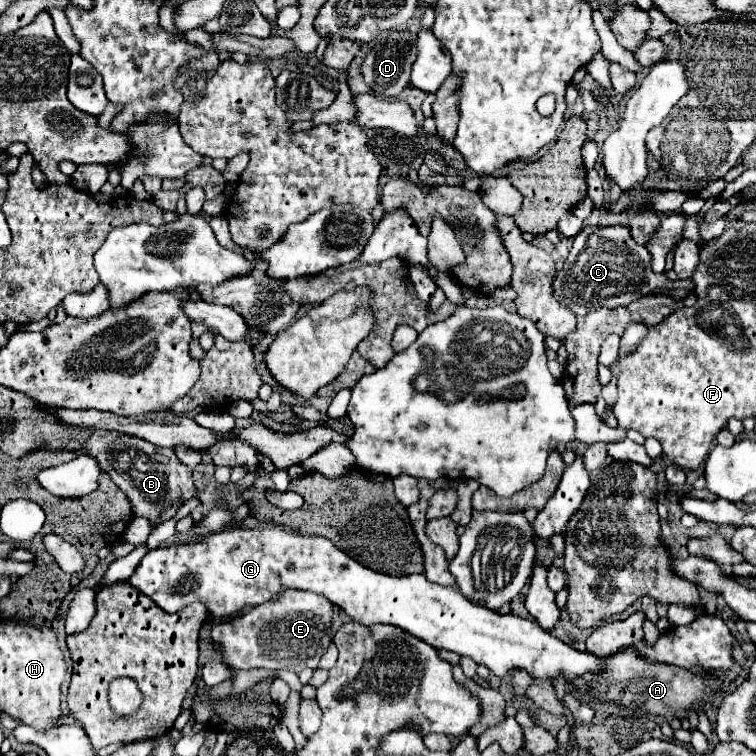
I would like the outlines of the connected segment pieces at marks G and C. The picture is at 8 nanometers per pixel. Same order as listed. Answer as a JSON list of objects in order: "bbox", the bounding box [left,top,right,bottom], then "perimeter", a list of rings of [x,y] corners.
[{"bbox":[127,526,601,680],"perimeter":[[[265,526],[265,528],[225,528],[223,532],[215,532],[207,536],[207,540],[191,540],[187,544],[173,544],[173,546],[159,546],[149,550],[131,578],[127,580],[133,588],[139,588],[145,596],[149,596],[159,608],[173,614],[183,610],[191,602],[203,602],[203,606],[217,618],[233,616],[247,606],[257,606],[269,600],[273,594],[285,588],[301,588],[323,594],[329,602],[337,604],[347,612],[347,616],[359,624],[393,624],[411,632],[413,636],[421,638],[423,642],[431,644],[433,648],[453,650],[459,656],[469,656],[477,664],[485,664],[495,676],[503,676],[509,670],[523,668],[533,678],[555,678],[557,674],[565,674],[567,680],[601,670],[601,660],[591,656],[591,652],[579,652],[559,638],[551,636],[547,630],[539,628],[535,622],[513,616],[513,614],[499,614],[485,606],[471,604],[461,592],[453,586],[441,586],[429,582],[423,574],[411,576],[387,576],[381,572],[373,572],[371,568],[361,566],[351,556],[341,552],[329,540],[319,536],[303,536],[287,532],[279,526]]]},{"bbox":[553,226,694,316],"perimeter":[[[585,226],[573,240],[571,252],[553,280],[553,296],[563,308],[571,310],[575,316],[587,316],[587,312],[599,308],[625,306],[641,296],[651,294],[655,288],[690,289],[694,288],[692,278],[671,281],[665,274],[651,270],[649,252],[631,238],[627,226]]]}]

